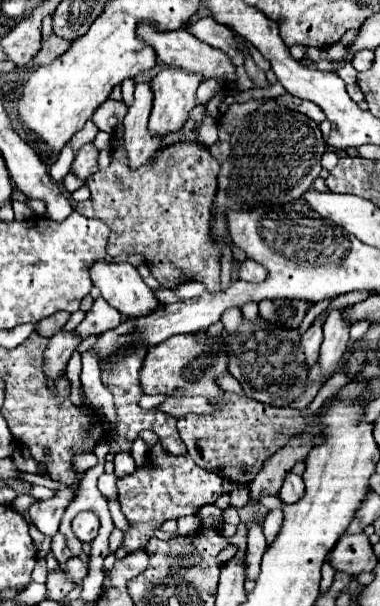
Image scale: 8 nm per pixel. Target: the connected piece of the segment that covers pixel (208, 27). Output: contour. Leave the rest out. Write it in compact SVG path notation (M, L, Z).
M202 17L198 21L186 23L184 29L188 29L194 37L202 39L204 43L224 51L234 65L242 65L244 57L242 57L242 53L238 51L236 43L234 43L234 33L226 25L216 23L212 17Z

